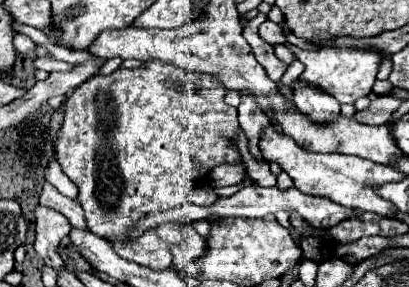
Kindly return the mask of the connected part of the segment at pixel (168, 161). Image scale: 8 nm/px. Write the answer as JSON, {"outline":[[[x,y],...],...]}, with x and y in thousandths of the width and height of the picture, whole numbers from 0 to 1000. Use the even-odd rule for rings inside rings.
{"outline":[[[369,213],[369,220],[355,220],[345,240],[286,240],[276,247],[271,261],[232,261],[222,275],[213,275],[208,289],[198,289],[178,324],[174,338],[159,352],[159,380],[154,380],[154,429],[149,429],[149,449],[139,463],[139,505],[134,505],[134,554],[139,568],[149,575],[154,603],[188,645],[193,659],[193,686],[188,700],[198,707],[203,735],[208,735],[208,763],[213,763],[213,784],[218,798],[252,826],[252,833],[267,833],[276,840],[276,868],[315,902],[315,909],[330,909],[340,923],[359,923],[369,937],[384,937],[384,944],[399,944],[399,937],[413,937],[418,930],[418,854],[438,854],[447,847],[447,819],[443,819],[443,798],[452,784],[394,784],[384,798],[369,798],[364,812],[355,812],[350,826],[335,826],[325,840],[311,840],[311,847],[296,847],[296,833],[306,826],[306,812],[345,763],[355,756],[359,742],[369,735],[408,735],[408,728],[423,728],[443,707],[457,700],[457,672],[482,652],[482,645],[496,645],[516,603],[521,582],[540,575],[540,568],[589,568],[589,540],[579,526],[579,512],[570,505],[570,470],[575,456],[584,449],[584,429],[579,429],[579,380],[550,366],[545,338],[550,338],[555,310],[535,289],[535,282],[521,282],[521,268],[491,268],[491,261],[462,261],[462,254],[443,254],[443,240],[423,240],[423,226],[394,226],[394,213]],[[413,275],[428,275],[428,282],[443,282],[443,289],[472,289],[482,303],[482,317],[467,317],[467,324],[433,324],[428,310],[418,310],[408,296]]]}

